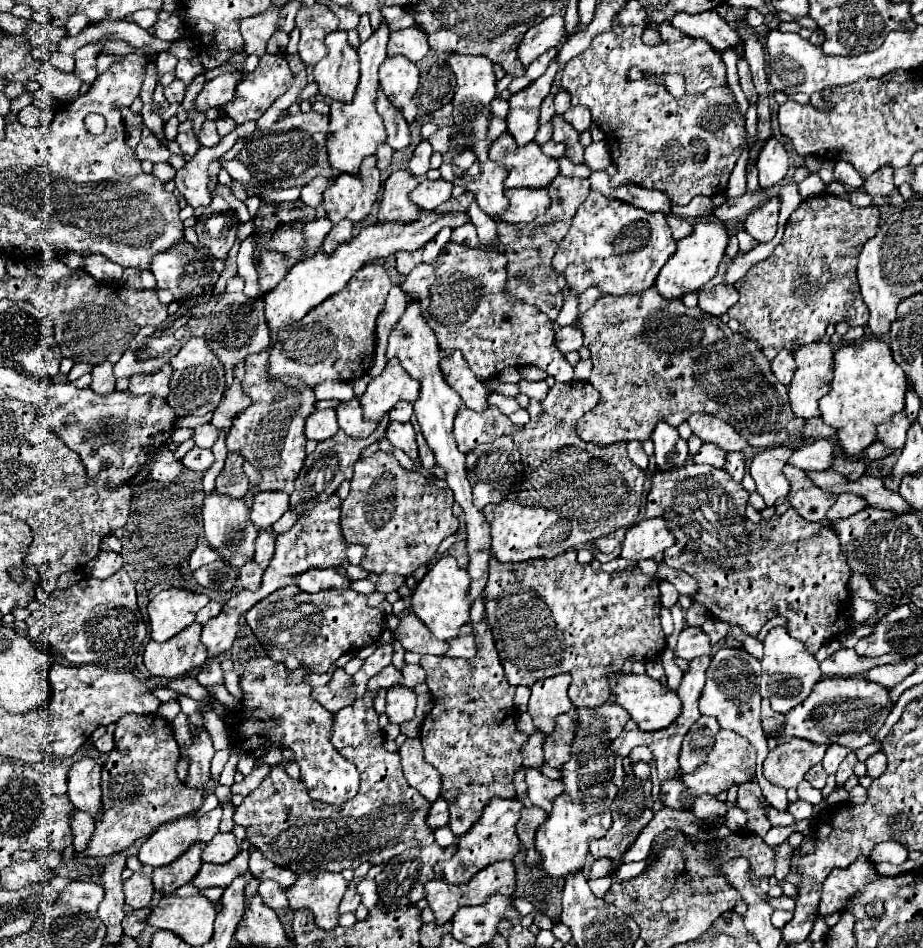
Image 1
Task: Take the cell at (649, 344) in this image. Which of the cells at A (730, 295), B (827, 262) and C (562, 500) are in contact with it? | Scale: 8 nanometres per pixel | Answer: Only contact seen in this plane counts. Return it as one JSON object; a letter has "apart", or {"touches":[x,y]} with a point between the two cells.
{"A":{"touches":[712,315]},"B":{"touches":[760,348]},"C":{"touches":[585,413]}}

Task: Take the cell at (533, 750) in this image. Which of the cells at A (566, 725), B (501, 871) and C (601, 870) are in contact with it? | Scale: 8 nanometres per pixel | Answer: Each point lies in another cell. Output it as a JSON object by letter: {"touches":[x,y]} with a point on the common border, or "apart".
{"A":{"touches":[542,749]},"B":"apart","C":"apart"}

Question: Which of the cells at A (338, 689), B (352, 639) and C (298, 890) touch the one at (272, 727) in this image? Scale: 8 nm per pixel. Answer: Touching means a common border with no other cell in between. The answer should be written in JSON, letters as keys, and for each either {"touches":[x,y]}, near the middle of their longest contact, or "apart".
{"A":{"touches":[318,702]},"B":{"touches":[286,667]},"C":"apart"}

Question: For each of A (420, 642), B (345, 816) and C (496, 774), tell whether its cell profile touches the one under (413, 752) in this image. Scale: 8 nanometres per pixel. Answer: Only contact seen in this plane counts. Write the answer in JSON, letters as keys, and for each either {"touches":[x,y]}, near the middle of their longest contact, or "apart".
{"A":"apart","B":{"touches":[409,783]},"C":{"touches":[432,765]}}

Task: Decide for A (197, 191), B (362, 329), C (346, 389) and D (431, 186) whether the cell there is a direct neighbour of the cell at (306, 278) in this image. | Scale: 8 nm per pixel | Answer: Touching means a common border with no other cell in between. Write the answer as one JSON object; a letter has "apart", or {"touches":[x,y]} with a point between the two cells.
{"A":"apart","B":{"touches":[329,295]},"C":"apart","D":{"touches":[429,209]}}

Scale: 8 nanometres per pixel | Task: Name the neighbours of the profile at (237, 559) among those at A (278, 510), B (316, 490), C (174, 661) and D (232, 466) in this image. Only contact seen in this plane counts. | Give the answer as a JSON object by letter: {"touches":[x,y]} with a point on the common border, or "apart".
{"A":{"touches":[251,521]},"B":"apart","C":"apart","D":{"touches":[228,495]}}

